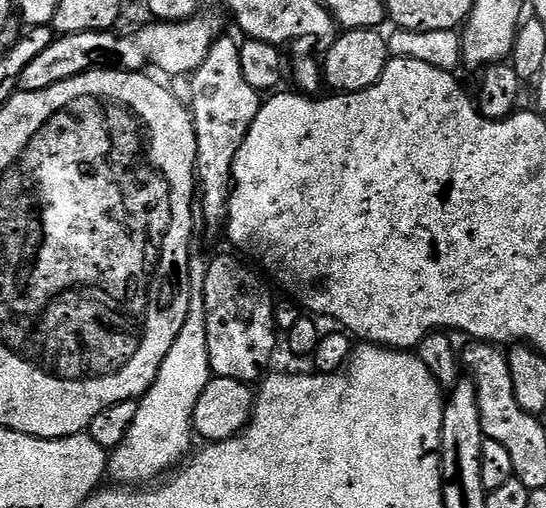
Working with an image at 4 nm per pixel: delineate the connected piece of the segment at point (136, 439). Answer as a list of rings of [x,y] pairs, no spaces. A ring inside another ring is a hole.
[[[196,272],[192,274],[192,295],[186,324],[182,324],[178,340],[174,340],[170,352],[166,352],[156,383],[139,399],[134,424],[130,426],[130,432],[126,432],[126,440],[111,451],[108,460],[110,478],[116,482],[152,482],[187,456],[194,439],[194,408],[209,377],[208,341],[204,327],[204,275]]]

